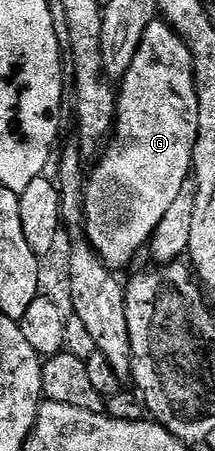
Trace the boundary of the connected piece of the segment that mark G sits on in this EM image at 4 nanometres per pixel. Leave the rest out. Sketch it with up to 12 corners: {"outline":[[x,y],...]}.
{"outline":[[152,20],[84,185],[106,265],[176,201],[198,138],[190,50]]}

